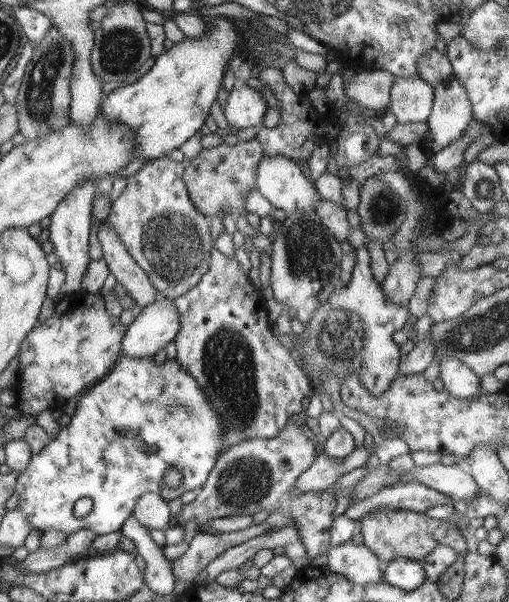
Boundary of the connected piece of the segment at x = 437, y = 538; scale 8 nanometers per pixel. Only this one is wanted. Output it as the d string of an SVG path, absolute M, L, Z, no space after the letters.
M381 507L371 515L362 517L358 525L358 530L364 537L363 543L378 557L381 568L386 568L392 559L398 557L421 561L437 547L450 547L458 554L468 551L463 535L455 523L427 517L425 513Z

